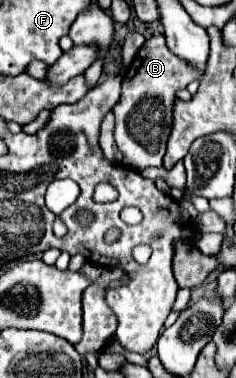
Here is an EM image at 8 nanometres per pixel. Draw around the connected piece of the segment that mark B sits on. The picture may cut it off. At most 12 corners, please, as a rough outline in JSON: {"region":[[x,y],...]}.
{"region":[[163,35],[139,49],[113,107],[121,165],[161,167],[179,89],[199,75]]}

